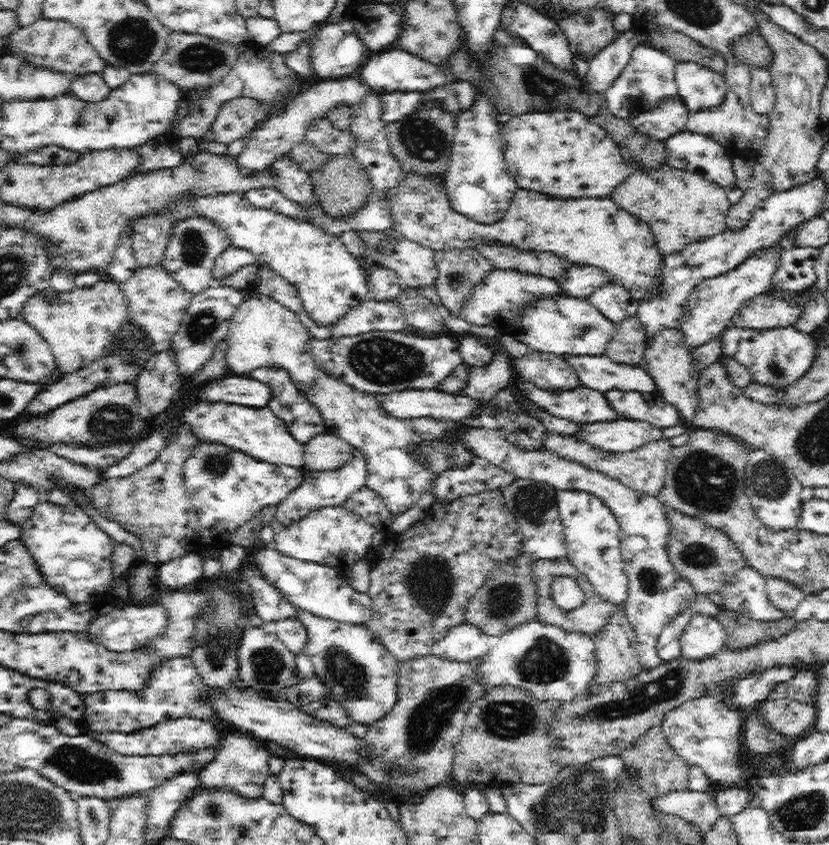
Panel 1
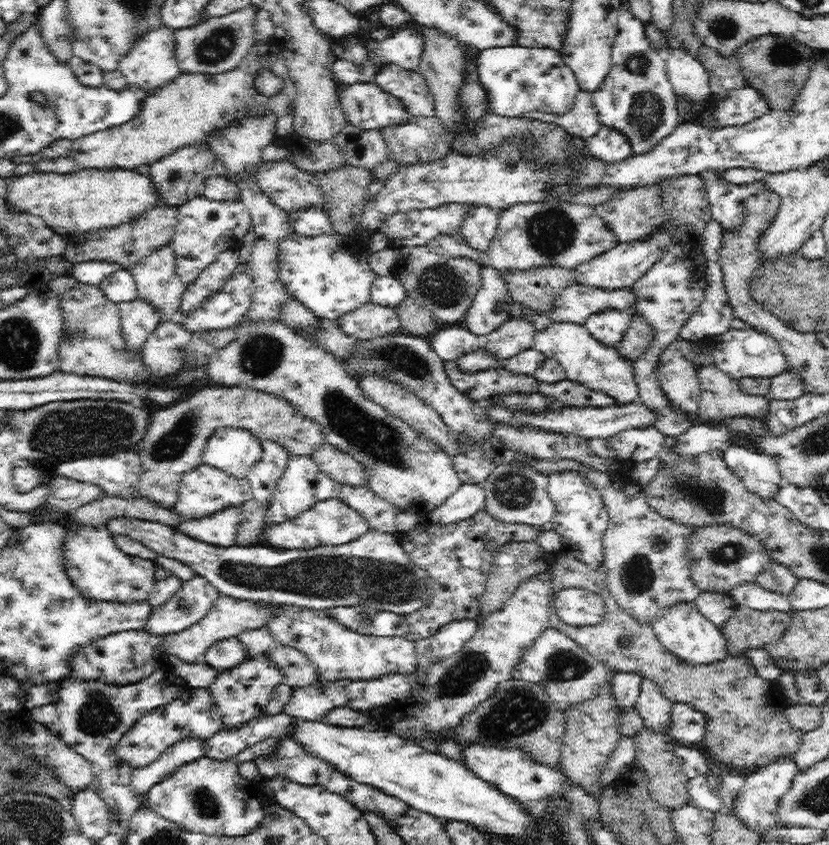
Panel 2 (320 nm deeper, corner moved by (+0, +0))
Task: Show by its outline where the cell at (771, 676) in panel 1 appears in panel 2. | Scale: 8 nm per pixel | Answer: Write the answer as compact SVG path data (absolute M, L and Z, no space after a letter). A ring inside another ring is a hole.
M674 703L672 726L668 726L668 737L676 744L690 745L698 743L706 736L708 719L704 712L698 712L684 703Z

